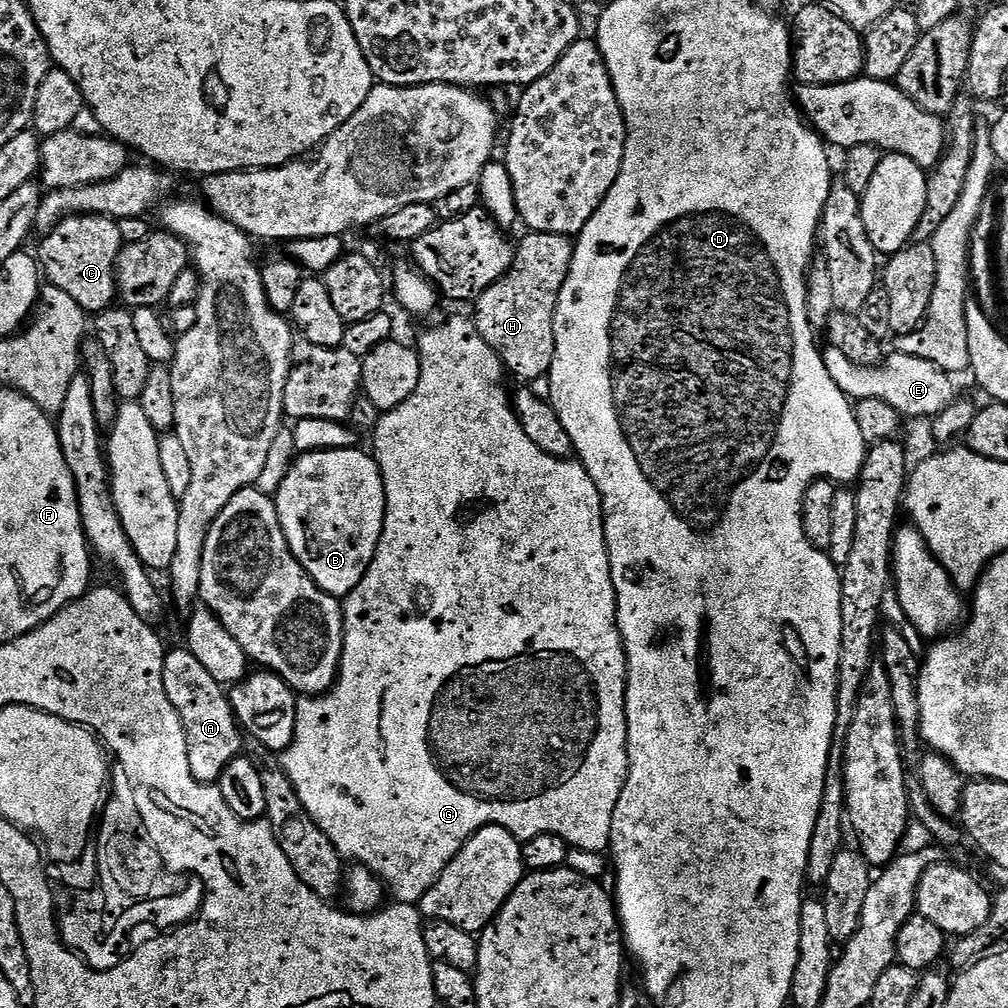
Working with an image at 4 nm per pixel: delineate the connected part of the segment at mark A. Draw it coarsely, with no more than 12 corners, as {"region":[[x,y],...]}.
{"region":[[184,646],[162,682],[192,777],[215,785],[242,752],[228,692]]}

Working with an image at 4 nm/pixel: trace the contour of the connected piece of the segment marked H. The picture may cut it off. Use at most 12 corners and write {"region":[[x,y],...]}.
{"region":[[529,231],[474,300],[476,332],[520,382],[547,377],[567,236]]}

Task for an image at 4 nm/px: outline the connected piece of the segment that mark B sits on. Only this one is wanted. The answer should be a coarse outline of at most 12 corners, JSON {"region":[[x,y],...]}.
{"region":[[375,455],[295,457],[274,492],[288,549],[349,596],[378,550]]}

